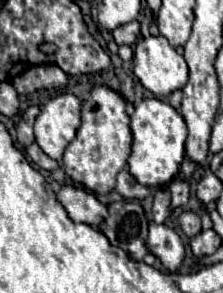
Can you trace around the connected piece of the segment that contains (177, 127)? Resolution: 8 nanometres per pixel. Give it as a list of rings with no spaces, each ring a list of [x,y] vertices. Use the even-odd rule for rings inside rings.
[[[158,98],[142,100],[132,114],[132,154],[128,158],[130,174],[144,186],[168,186],[172,178],[180,172],[180,164],[184,158],[184,142],[186,142],[186,122],[184,118],[168,104]]]

